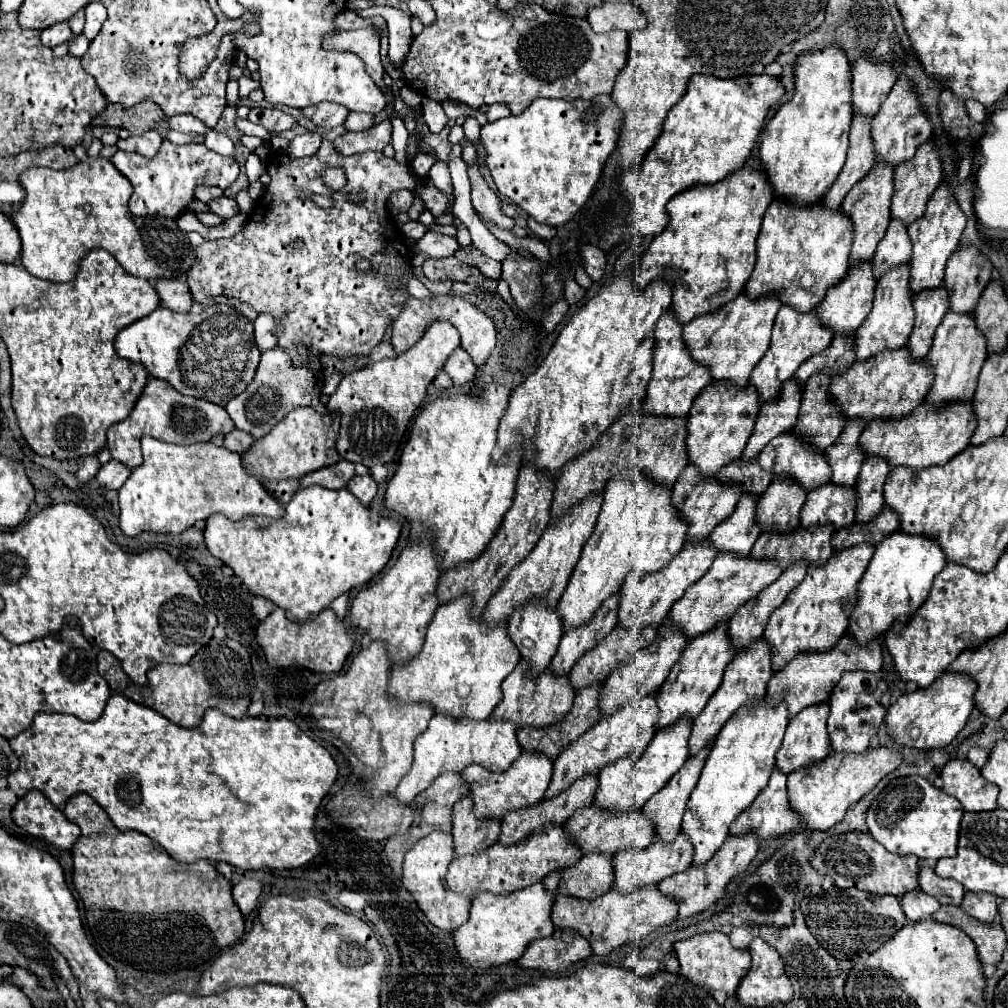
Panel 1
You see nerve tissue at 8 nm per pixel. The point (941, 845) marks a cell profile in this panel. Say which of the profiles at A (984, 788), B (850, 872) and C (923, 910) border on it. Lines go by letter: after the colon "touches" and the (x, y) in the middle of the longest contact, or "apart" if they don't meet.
A: touches (952, 796)
B: touches (889, 850)
C: apart

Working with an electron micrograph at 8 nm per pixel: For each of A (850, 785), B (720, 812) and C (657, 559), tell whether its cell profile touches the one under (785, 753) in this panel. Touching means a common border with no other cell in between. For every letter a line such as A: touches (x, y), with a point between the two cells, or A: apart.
A: touches (810, 767)
B: touches (780, 745)
C: apart

